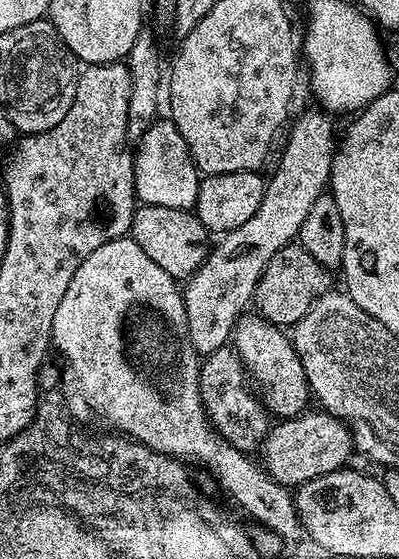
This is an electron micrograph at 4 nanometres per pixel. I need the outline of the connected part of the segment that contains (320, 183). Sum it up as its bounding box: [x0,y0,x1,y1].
[183,107,339,355]

